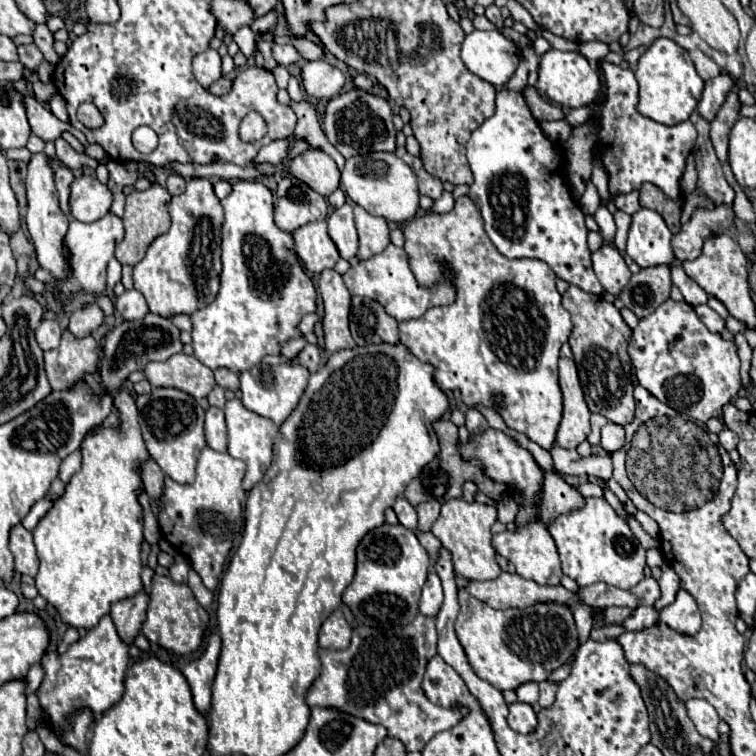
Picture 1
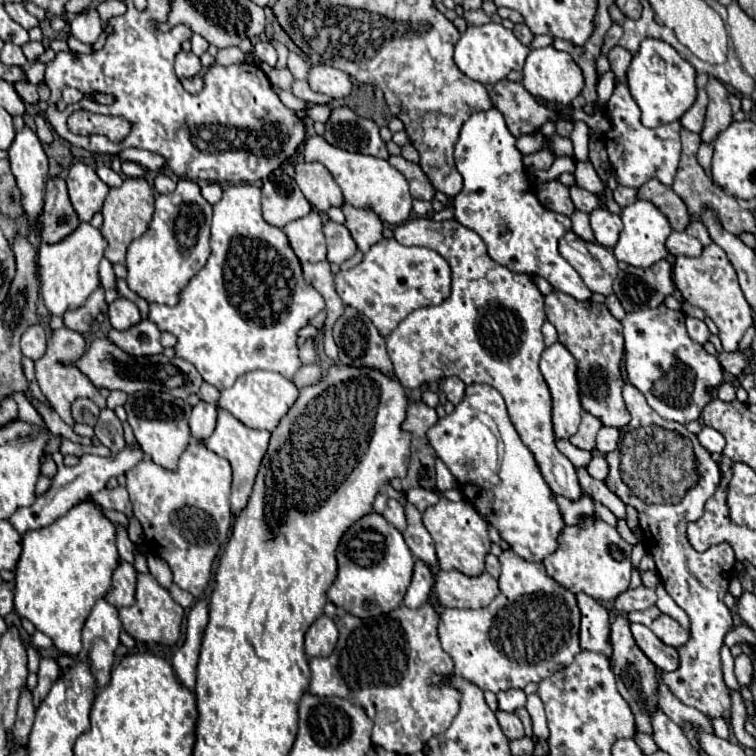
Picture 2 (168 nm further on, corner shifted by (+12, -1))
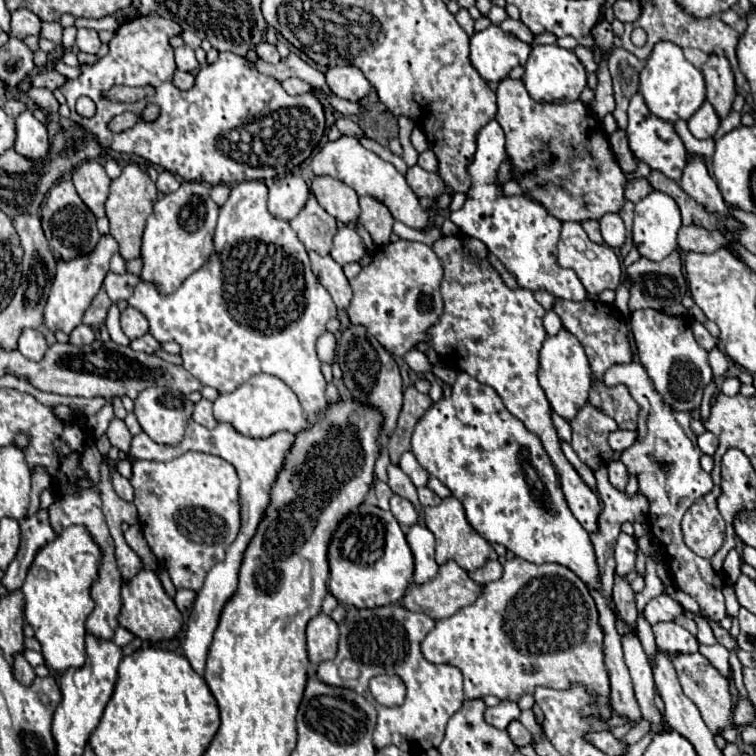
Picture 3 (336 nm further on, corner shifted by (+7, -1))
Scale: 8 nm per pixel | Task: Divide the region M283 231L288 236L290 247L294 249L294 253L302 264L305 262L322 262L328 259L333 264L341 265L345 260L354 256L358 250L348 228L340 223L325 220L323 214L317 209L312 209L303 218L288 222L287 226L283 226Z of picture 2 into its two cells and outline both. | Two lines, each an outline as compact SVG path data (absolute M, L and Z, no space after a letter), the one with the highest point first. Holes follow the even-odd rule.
M317 209L288 222L283 226L283 231L288 236L290 247L299 261L305 262L322 262L327 259L327 240L323 233L324 216Z
M326 219L323 223L323 233L327 240L327 259L333 264L341 265L358 250L345 225Z

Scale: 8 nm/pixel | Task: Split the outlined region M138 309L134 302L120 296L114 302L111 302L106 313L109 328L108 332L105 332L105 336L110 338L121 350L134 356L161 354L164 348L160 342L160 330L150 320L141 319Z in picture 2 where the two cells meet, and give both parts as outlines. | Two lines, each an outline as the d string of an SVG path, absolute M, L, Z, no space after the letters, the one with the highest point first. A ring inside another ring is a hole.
M119 296L118 299L109 304L106 313L109 328L128 330L131 326L136 325L141 321L138 309L134 302Z
M141 319L139 323L131 326L128 330L115 330L108 328L105 336L110 338L116 346L119 346L124 352L134 356L148 356L161 354L164 348L160 342L161 332L150 322L150 320Z

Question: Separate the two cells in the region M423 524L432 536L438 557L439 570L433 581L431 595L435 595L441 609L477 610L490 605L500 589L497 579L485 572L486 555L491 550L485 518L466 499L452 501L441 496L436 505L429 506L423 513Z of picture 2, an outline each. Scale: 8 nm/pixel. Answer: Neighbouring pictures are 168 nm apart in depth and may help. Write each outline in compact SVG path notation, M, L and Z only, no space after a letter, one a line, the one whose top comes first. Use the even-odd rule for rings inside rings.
M441 496L436 505L429 506L423 513L423 524L433 539L439 569L458 570L466 576L480 576L485 571L486 555L491 550L488 525L484 517L466 499L448 500Z
M439 569L431 588L431 595L435 595L441 609L477 610L490 605L498 593L497 579L485 571L480 576L472 577L455 569Z

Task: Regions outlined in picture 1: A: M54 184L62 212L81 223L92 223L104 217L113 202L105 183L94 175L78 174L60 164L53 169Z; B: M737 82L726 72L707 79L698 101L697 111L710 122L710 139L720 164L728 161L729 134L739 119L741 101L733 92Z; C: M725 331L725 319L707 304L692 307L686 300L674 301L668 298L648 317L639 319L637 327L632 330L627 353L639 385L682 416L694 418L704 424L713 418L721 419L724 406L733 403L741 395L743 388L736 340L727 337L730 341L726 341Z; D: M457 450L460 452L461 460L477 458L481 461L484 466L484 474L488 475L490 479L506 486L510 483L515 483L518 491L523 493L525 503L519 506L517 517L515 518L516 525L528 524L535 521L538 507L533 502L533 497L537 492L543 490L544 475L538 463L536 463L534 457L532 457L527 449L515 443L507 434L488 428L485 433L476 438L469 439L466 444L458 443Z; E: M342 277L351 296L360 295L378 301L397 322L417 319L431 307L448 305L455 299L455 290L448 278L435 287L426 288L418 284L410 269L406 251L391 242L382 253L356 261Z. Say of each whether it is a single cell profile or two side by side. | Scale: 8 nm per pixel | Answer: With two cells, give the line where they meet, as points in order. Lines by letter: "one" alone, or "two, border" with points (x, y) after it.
A: two, border (76, 175), (69, 186), (69, 213)
B: two, border (732, 92), (726, 97), (710, 122)
C: two, border (695, 307), (697, 317), (709, 330), (723, 334)
D: one
E: one

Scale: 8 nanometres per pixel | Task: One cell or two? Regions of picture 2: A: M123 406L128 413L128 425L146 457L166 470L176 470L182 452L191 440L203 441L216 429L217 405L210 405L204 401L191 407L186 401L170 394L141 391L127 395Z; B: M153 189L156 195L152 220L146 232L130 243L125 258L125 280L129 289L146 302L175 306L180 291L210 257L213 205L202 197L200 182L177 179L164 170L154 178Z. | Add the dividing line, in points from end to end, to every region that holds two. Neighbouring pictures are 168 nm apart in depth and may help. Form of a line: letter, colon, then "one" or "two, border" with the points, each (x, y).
A: two, border (192, 407), (188, 418), (192, 439)
B: two, border (177, 179), (176, 185), (171, 192), (156, 193)

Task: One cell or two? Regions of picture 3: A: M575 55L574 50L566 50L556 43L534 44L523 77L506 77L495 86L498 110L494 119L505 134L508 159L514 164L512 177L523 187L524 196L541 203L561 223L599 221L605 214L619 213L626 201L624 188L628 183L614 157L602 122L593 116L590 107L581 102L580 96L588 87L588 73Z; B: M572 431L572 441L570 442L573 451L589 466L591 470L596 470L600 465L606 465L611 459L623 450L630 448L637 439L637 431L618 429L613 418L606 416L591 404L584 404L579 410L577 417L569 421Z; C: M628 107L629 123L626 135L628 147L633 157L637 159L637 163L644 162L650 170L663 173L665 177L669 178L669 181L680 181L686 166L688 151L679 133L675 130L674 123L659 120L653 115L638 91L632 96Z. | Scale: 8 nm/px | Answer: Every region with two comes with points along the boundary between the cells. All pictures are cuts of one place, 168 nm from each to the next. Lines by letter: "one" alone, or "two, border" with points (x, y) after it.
A: two, border (521, 79), (526, 90), (537, 100), (558, 102), (560, 100), (580, 99)
B: two, border (618, 429), (614, 429), (607, 437), (608, 446), (616, 454)
C: one

